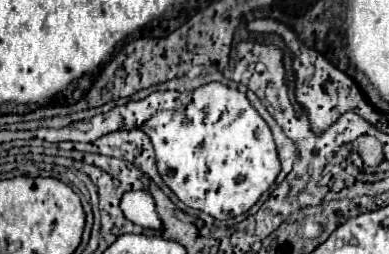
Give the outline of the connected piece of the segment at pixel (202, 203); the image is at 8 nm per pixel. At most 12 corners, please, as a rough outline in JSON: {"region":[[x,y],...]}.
{"region":[[213,82],[115,106],[47,142],[143,130],[163,182],[217,220],[281,172],[247,96]]}

